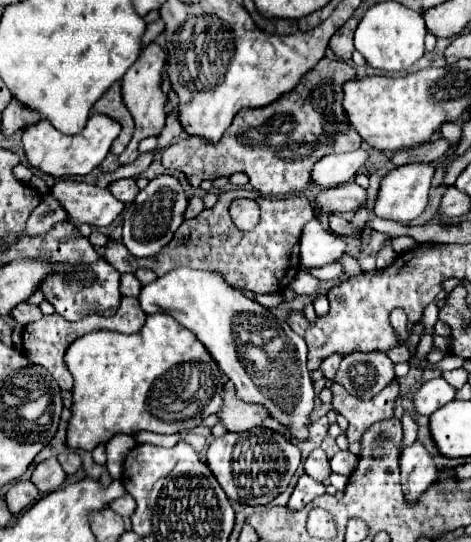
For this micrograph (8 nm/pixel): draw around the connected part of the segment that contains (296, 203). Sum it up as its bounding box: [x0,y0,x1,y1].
[104,188,314,294]

